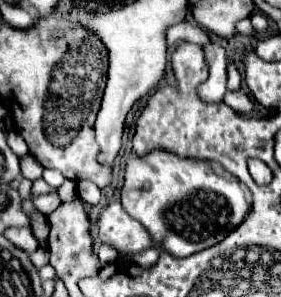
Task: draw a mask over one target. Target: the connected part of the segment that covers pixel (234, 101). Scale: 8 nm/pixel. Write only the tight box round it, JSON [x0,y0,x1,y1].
[223,90,253,114]

